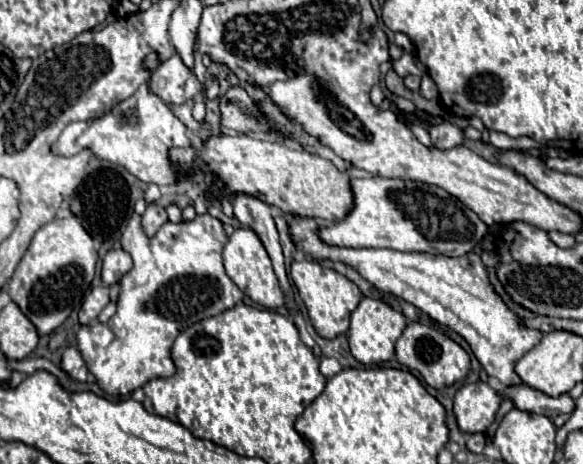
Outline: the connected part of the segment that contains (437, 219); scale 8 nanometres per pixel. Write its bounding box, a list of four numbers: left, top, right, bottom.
[317,178,489,256]

